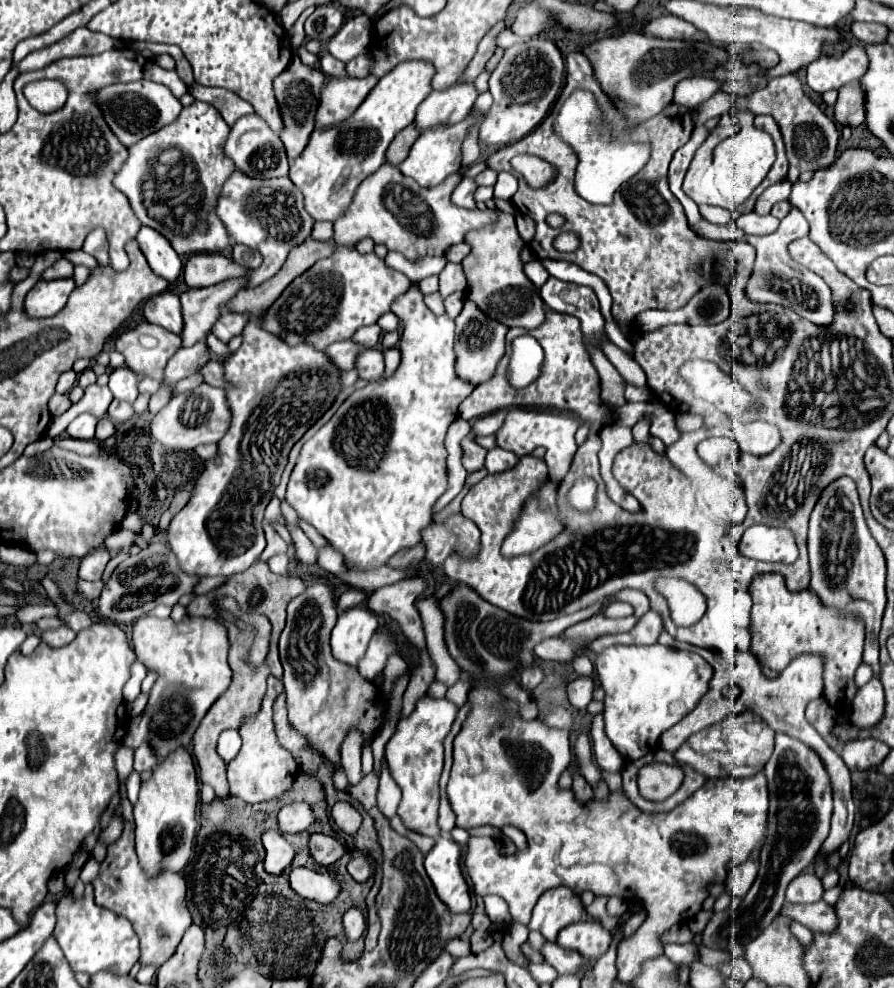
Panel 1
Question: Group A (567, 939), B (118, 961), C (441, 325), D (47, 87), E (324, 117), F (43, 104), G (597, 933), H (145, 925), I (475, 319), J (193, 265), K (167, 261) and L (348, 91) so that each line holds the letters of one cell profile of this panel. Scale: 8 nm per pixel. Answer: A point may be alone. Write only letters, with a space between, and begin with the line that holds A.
A G
B
C
D F
E L
H
I
J
K

